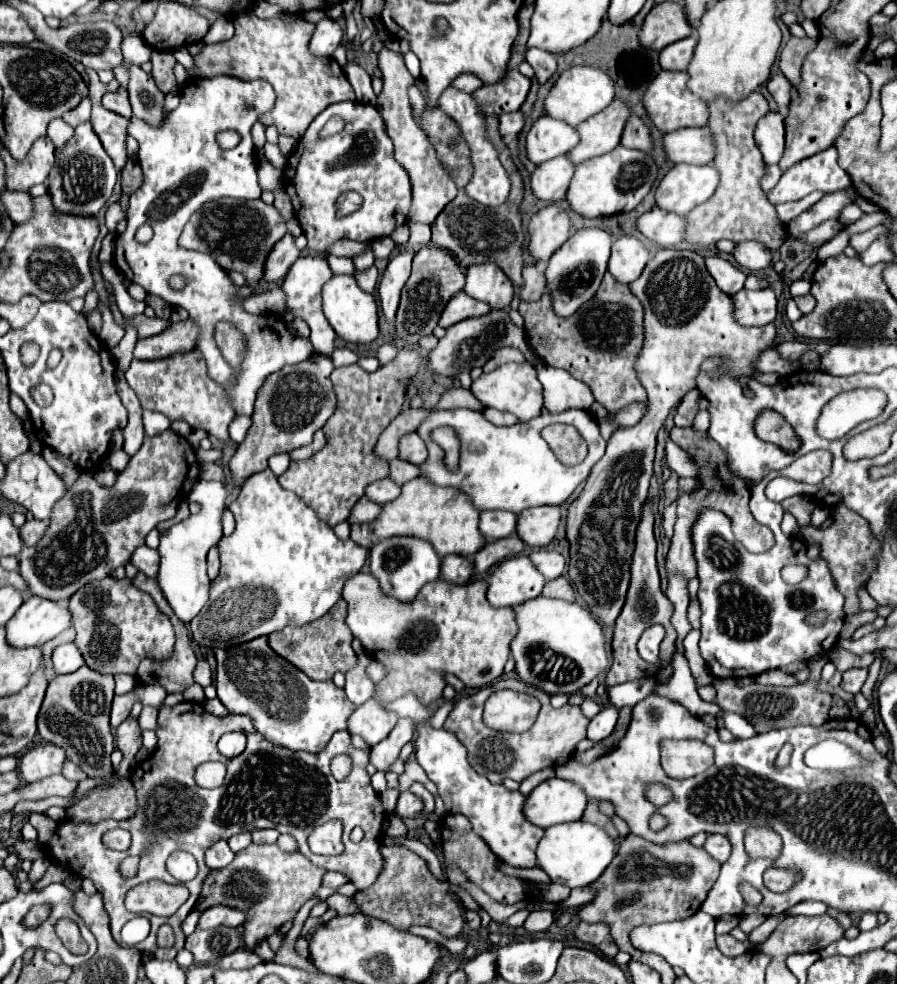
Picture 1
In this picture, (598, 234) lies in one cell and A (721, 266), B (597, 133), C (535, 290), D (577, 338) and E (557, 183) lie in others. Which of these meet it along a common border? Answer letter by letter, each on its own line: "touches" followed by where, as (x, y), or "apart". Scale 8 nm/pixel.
A: apart
B: apart
C: touches (546, 279)
D: touches (576, 309)
E: apart

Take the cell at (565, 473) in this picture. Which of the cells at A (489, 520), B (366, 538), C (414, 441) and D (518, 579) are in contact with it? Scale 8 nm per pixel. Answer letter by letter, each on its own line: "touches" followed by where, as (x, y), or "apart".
A: touches (500, 509)
B: touches (453, 487)
C: touches (426, 447)
D: apart

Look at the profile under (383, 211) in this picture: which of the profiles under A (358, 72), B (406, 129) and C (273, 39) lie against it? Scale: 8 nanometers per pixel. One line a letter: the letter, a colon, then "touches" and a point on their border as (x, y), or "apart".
A: touches (366, 103)
B: touches (397, 161)
C: touches (321, 112)

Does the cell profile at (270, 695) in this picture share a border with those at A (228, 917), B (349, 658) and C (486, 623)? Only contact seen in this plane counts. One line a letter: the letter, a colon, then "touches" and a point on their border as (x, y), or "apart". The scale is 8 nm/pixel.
A: apart
B: touches (293, 664)
C: touches (349, 717)

